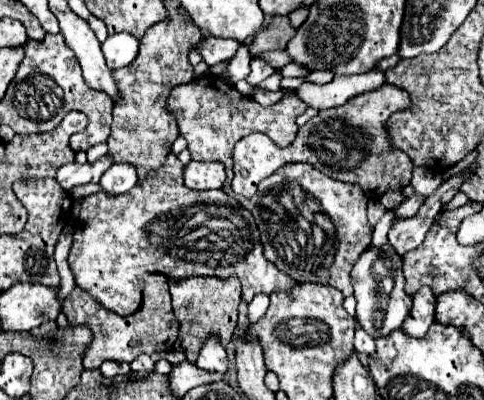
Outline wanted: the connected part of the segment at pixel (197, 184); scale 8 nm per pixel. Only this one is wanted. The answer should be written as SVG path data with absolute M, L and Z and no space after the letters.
M189 161L183 169L183 181L189 189L221 189L225 181L225 167L221 163Z

